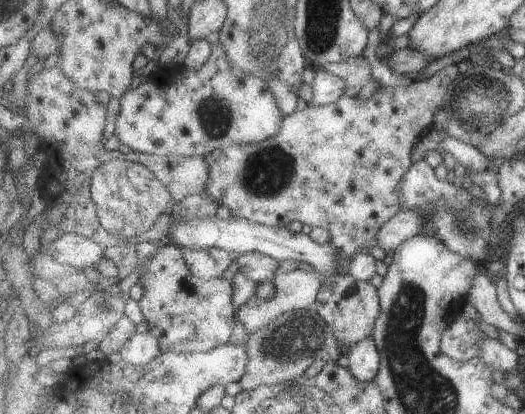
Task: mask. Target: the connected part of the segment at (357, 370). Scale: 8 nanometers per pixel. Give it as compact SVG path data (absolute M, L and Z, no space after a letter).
M372 337L355 344L346 352L349 372L357 378L357 381L362 383L376 381L381 365L381 354Z

